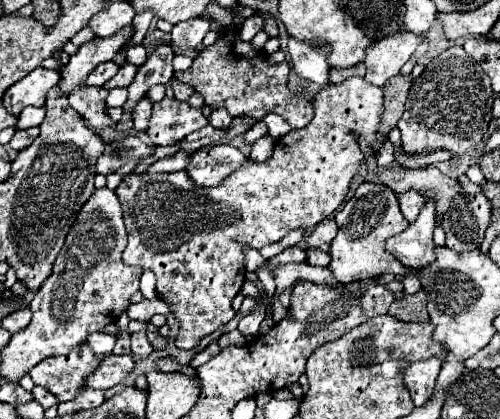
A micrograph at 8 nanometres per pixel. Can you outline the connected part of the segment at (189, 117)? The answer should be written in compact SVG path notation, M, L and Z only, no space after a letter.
M167 98L153 104L147 136L155 146L173 146L179 144L187 134L203 128L207 122L209 118L201 110L189 106L187 102Z

